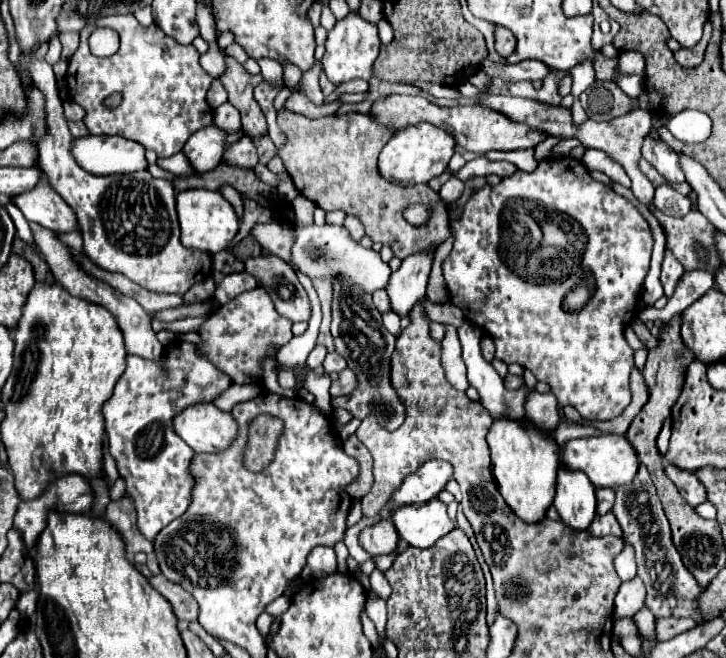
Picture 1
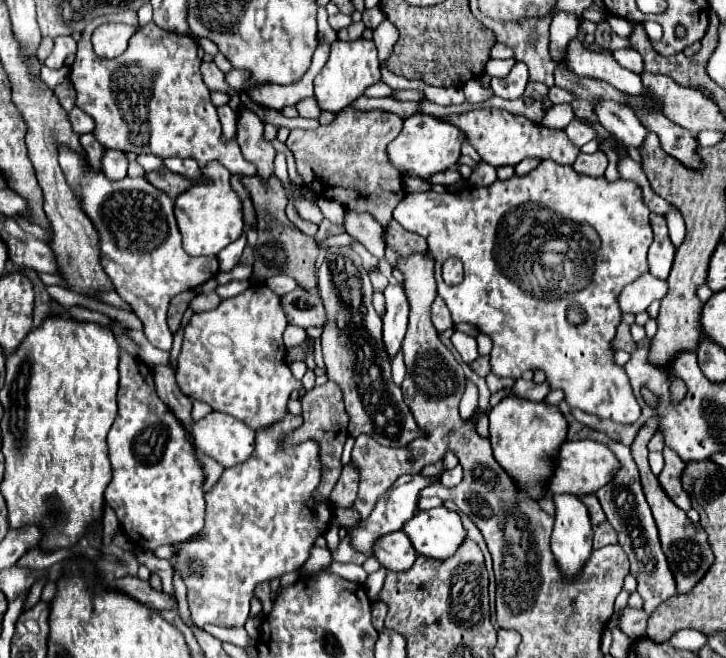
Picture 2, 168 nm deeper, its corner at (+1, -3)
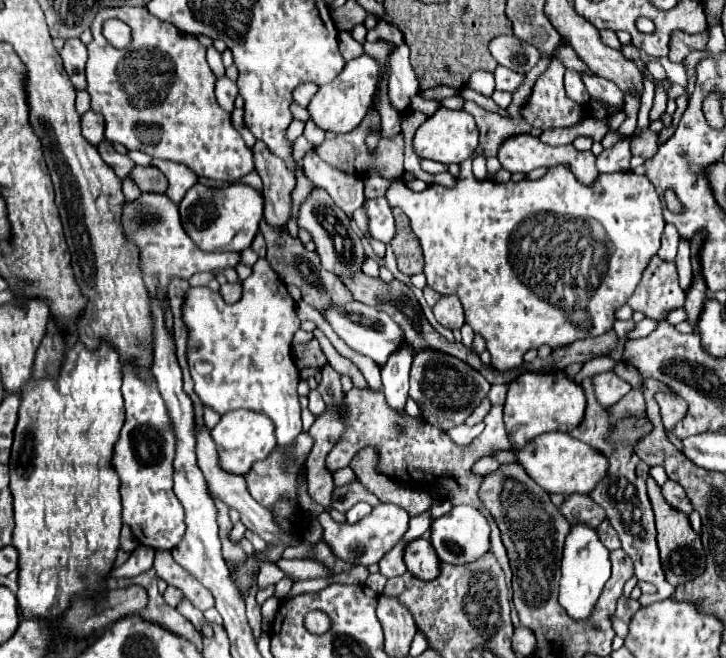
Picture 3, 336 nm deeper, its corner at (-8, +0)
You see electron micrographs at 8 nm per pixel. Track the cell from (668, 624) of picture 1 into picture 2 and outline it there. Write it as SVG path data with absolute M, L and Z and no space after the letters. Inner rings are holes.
M624 608L618 612L616 616L616 626L630 638L636 638L636 636L646 636L646 620L648 620L648 614L640 608Z

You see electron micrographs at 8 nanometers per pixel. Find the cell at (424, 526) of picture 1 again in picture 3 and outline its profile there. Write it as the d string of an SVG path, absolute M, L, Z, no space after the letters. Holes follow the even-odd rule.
M459 505L453 507L451 513L441 515L433 519L431 523L431 545L437 551L437 557L443 563L453 563L453 565L465 565L469 561L475 561L483 553L489 551L489 525L487 519L469 505Z

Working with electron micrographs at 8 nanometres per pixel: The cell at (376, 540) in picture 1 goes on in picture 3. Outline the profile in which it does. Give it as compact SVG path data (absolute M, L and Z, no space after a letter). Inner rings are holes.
M427 537L409 541L403 549L403 561L407 565L407 571L423 581L431 581L433 577L437 577L437 571L441 565L441 561L439 561L437 553L433 553L433 545L429 545Z

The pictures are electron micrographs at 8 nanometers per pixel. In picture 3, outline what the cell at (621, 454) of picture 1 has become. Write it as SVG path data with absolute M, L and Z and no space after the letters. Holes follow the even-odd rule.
M545 433L533 439L529 445L513 451L517 453L517 461L539 487L543 487L547 493L561 493L565 497L573 493L593 491L597 483L605 479L609 469L609 459L601 451L571 437L569 433Z

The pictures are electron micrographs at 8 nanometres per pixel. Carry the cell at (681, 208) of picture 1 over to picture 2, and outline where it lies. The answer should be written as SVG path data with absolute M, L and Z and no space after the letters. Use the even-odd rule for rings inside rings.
M674 208L674 210L666 216L666 222L668 222L668 230L670 230L670 240L672 240L672 246L674 246L674 248L678 248L678 246L684 242L684 234L686 234L682 214Z

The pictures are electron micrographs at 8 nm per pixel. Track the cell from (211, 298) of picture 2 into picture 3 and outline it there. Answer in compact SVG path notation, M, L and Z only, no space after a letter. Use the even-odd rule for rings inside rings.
M225 283L225 285L221 285L219 295L223 297L223 301L225 301L225 303L237 303L237 301L239 301L239 297L241 297L241 285Z

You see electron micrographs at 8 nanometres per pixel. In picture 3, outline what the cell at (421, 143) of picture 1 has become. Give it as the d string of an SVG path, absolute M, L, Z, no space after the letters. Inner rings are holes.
M439 107L415 133L413 137L413 149L421 159L431 159L443 165L451 163L463 163L465 159L471 159L477 149L477 125L475 119L465 111L451 111L445 107Z

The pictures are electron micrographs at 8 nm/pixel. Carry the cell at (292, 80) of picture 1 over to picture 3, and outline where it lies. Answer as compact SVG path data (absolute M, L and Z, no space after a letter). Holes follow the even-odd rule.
M309 119L309 121L305 123L305 133L303 133L303 135L307 137L307 141L309 141L313 147L317 147L317 145L325 139L325 131L317 129L315 123L313 123L313 119Z

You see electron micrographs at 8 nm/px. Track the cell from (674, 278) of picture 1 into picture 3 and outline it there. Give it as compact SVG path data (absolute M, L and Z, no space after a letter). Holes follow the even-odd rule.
M665 225L665 231L663 231L663 239L661 239L661 249L659 249L659 257L663 261L673 261L675 259L675 253L677 253L677 243L679 243L679 233L673 225Z

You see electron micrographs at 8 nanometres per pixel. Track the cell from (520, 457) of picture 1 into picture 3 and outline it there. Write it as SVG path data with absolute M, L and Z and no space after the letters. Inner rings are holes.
M563 371L539 375L539 373L523 373L517 377L507 391L507 401L503 407L503 421L509 435L509 443L513 447L523 447L535 437L549 431L573 431L583 421L585 411L585 395L583 389L563 375Z

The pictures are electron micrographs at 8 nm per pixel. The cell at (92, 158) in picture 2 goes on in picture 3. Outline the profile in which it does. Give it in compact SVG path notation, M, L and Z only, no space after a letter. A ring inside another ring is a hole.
M101 141L97 147L99 147L99 153L101 153L103 161L107 161L107 165L113 167L113 171L115 171L117 177L123 179L123 177L127 177L133 171L135 163L127 155L117 153L109 141Z

